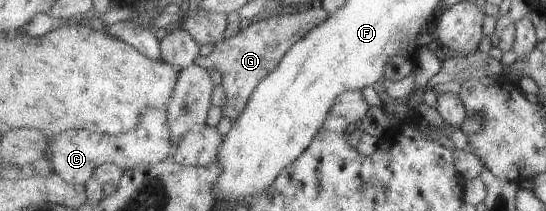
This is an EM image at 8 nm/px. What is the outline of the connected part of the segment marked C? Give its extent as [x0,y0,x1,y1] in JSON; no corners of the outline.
[50,107,177,184]

